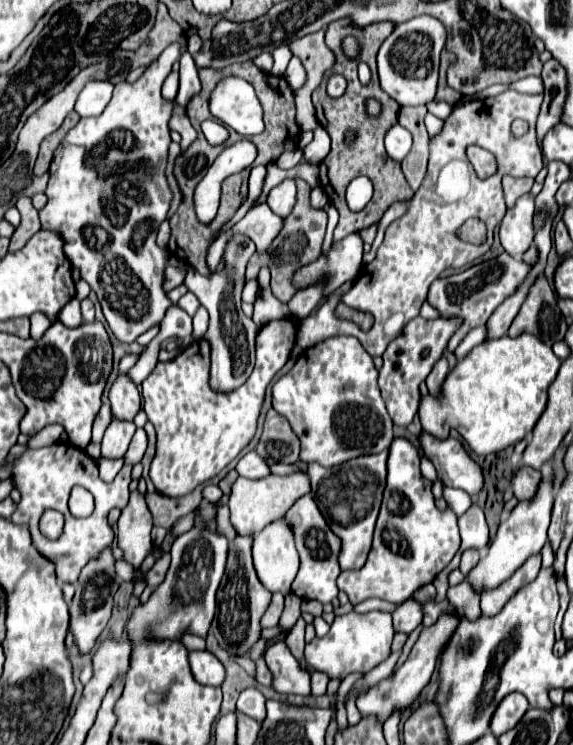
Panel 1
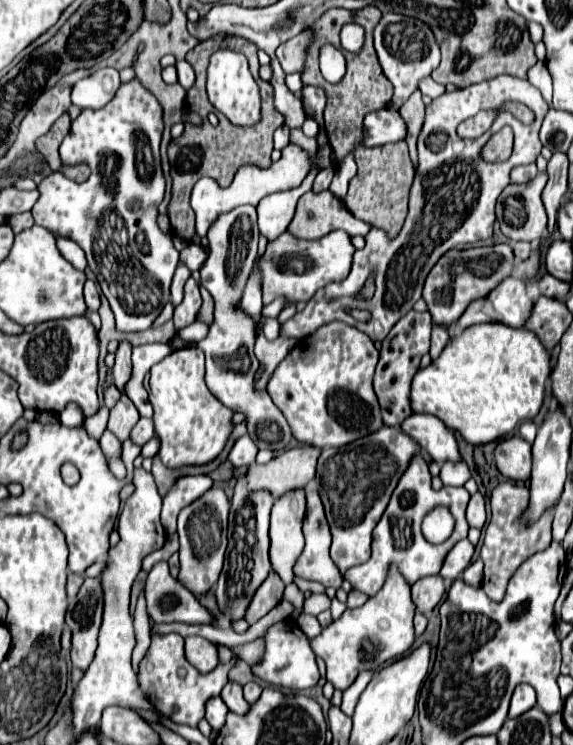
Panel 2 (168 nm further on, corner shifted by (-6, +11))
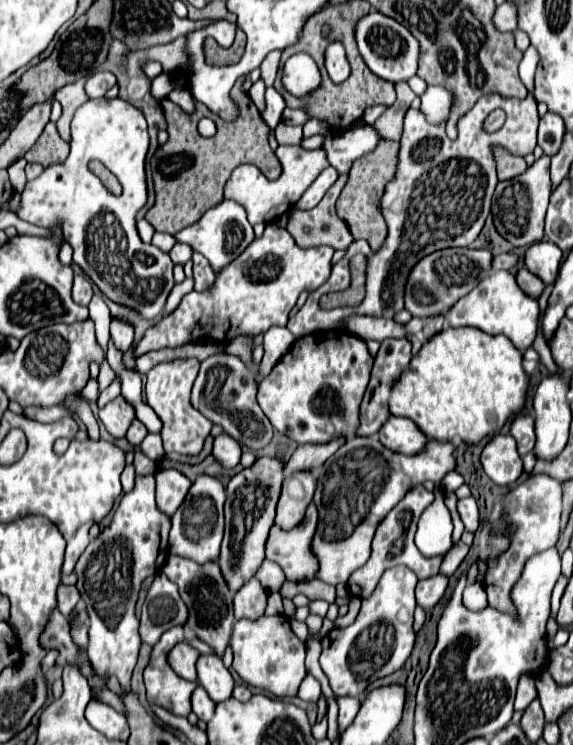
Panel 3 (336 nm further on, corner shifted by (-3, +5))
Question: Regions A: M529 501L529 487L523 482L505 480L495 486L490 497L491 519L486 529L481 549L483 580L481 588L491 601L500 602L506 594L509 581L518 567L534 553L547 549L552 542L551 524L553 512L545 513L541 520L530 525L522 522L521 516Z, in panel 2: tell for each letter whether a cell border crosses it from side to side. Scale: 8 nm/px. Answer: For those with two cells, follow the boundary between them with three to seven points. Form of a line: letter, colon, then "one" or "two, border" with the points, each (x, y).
A: one

